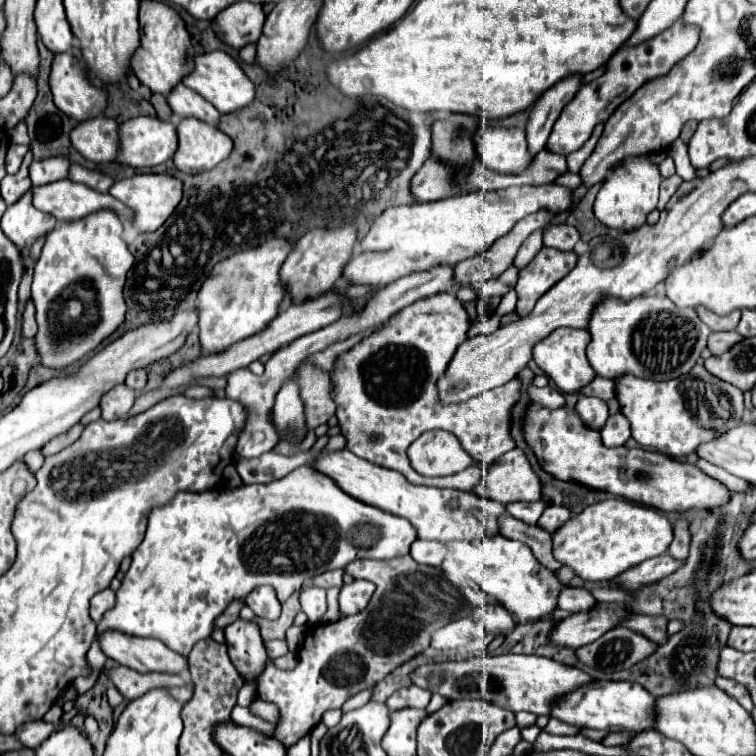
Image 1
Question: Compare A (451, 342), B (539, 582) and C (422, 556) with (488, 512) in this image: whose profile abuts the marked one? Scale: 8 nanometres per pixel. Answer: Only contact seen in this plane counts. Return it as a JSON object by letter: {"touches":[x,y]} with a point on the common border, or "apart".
{"A":{"touches":[404,475]},"B":{"touches":[471,539]},"C":{"touches":[431,539]}}

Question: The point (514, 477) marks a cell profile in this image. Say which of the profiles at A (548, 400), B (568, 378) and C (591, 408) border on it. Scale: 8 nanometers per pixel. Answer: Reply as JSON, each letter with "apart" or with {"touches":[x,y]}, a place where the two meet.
{"A":"apart","B":"apart","C":"apart"}

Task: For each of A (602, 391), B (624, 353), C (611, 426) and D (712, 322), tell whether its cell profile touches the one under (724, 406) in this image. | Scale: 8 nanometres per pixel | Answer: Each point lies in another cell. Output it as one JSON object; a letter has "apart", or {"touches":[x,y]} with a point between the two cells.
{"A":{"touches":[615,389]},"B":{"touches":[657,380]},"C":{"touches":[628,422]},"D":"apart"}

